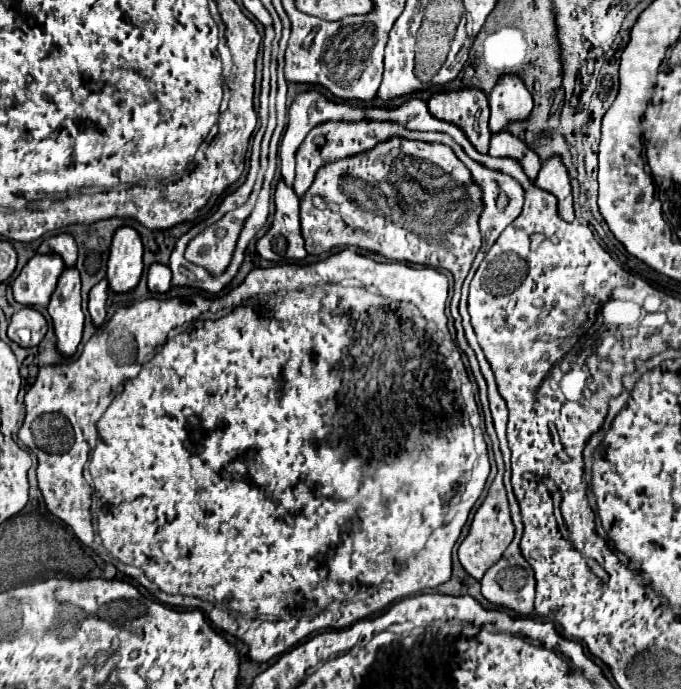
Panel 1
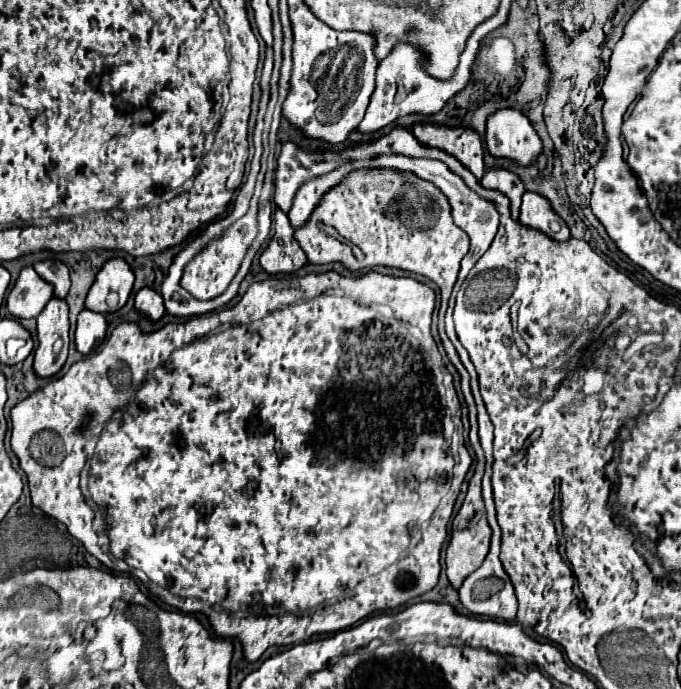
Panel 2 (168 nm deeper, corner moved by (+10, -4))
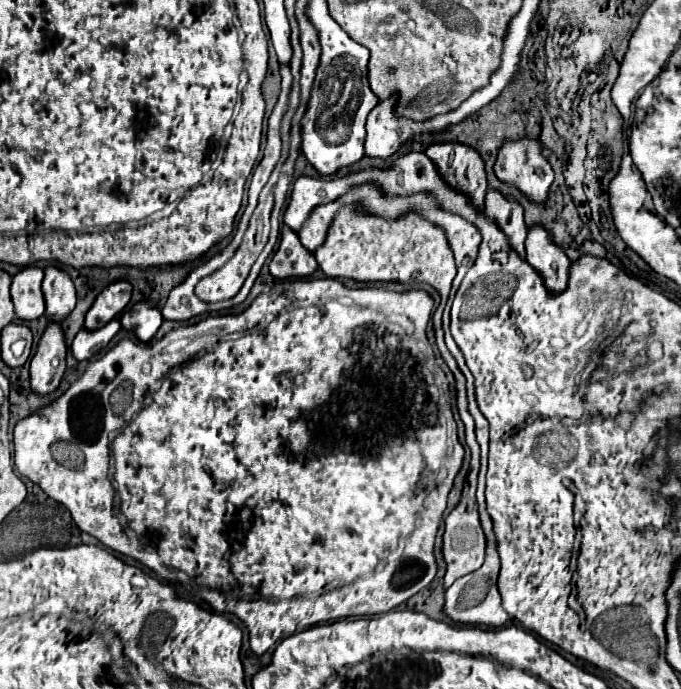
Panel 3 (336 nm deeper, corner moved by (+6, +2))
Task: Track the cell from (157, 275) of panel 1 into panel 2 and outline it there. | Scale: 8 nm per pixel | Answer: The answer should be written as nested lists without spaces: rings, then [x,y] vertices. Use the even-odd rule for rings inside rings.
[[[145,286],[137,292],[135,296],[135,308],[143,314],[147,314],[151,320],[159,320],[165,312],[165,306],[163,306],[163,298],[159,292],[155,292],[153,288]]]

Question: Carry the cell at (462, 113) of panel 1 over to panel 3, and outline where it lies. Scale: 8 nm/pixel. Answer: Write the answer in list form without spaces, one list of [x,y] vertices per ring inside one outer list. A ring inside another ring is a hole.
[[[433,144],[425,154],[435,162],[439,176],[449,182],[453,190],[469,196],[473,208],[483,208],[487,194],[485,164],[473,148],[465,144]]]

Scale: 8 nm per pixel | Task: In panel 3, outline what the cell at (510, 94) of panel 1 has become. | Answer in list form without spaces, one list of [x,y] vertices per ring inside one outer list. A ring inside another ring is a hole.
[[[523,138],[505,142],[495,162],[495,176],[501,182],[513,184],[535,204],[545,204],[549,200],[553,170],[541,154],[539,140]]]

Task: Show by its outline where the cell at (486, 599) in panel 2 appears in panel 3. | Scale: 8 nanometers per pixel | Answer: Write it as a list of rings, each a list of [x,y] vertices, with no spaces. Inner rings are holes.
[[[487,538],[485,562],[479,570],[459,578],[445,590],[445,606],[443,612],[457,624],[483,624],[483,626],[503,626],[509,620],[509,614],[501,606],[501,594],[497,590],[499,576],[499,554],[495,550],[495,538]]]

